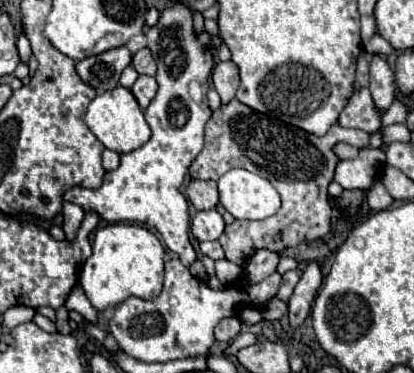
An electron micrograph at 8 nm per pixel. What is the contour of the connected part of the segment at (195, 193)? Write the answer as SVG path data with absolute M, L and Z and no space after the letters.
M193 179L187 185L187 197L193 203L195 209L215 209L219 199L217 199L217 183L215 181L199 181Z

